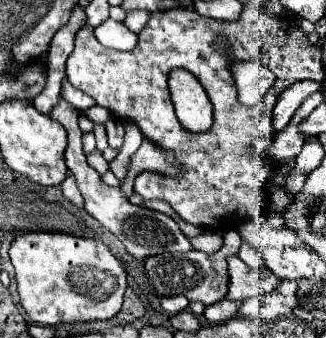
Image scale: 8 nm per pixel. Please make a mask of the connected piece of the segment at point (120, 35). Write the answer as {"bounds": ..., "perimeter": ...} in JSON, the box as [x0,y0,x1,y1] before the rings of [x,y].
{"bounds":[94,18,138,50],"perimeter":[[[112,18],[104,20],[98,28],[94,28],[94,34],[100,44],[114,48],[114,50],[132,50],[136,46],[136,38],[138,38],[122,22],[116,22]]]}

